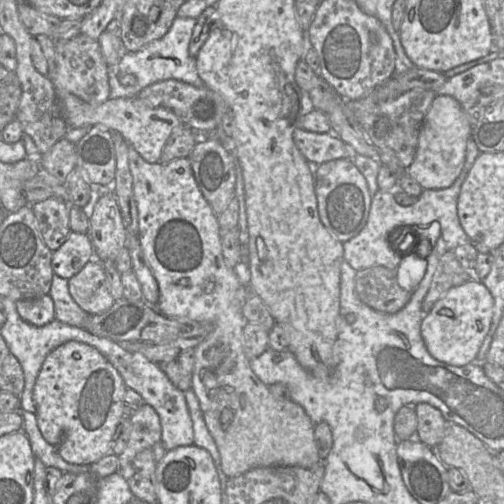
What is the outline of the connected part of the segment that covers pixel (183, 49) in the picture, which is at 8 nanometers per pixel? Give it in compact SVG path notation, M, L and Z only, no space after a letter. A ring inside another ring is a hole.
M176 17L168 32L160 39L152 41L137 52L124 52L117 66L108 66L108 83L110 87L110 98L137 97L138 93L145 87L156 82L175 79L195 87L204 87L196 69L195 57L189 54L189 43L193 28L197 22L194 18ZM116 74L133 74L137 82L133 86L123 86L119 83Z

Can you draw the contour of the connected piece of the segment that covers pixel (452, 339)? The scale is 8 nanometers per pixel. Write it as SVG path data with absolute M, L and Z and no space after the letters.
M479 279L450 288L439 298L421 323L421 336L429 354L451 366L472 363L490 330L494 299Z

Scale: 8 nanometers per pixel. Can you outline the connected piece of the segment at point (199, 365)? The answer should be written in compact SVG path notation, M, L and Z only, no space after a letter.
M129 146L128 160L138 211L138 237L159 288L155 308L166 317L212 326L207 337L194 348L191 389L218 449L222 471L228 478L233 478L258 467L311 468L320 463L322 460L314 438L315 425L305 410L291 399L273 396L268 386L254 374L244 353L243 329L248 321L242 314L242 307L247 299L248 286L240 283L234 270L224 260L218 216L199 189L188 157L163 164L149 163Z

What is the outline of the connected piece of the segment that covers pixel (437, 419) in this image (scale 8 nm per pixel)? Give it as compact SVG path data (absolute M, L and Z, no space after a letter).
M427 403L415 405L417 416L417 436L419 441L436 449L442 441L448 422L440 410Z

